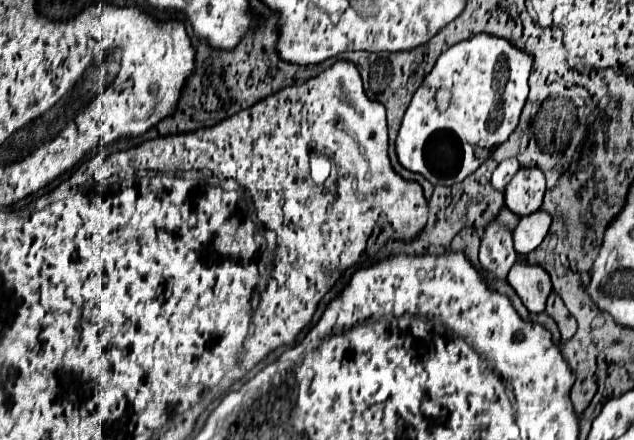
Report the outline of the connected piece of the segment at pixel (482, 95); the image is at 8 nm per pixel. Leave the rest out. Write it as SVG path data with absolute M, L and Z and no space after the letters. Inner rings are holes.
M477 34L471 40L463 40L449 50L445 50L437 64L433 66L431 74L425 76L423 84L415 92L399 128L399 136L395 140L397 160L403 168L425 176L433 186L443 184L451 186L455 182L465 180L469 174L473 174L491 154L497 146L501 146L511 132L515 130L519 122L519 114L525 106L527 92L529 92L529 72L531 72L533 56L517 50L509 40L489 36L489 34ZM437 94L449 94L447 102L437 100Z

